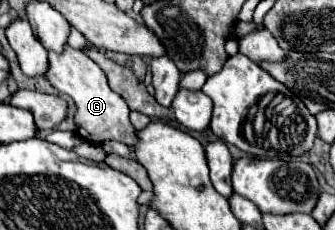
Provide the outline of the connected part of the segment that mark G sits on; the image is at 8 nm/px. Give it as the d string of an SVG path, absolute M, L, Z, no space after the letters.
M66 45L62 53L48 51L48 69L46 69L44 77L60 93L66 93L74 99L74 105L76 105L74 123L76 123L78 135L84 141L102 143L102 141L114 139L114 141L120 141L120 143L126 143L126 145L136 143L134 127L128 119L128 113L130 113L128 105L124 103L124 99L120 99L120 95L116 95L108 87L104 71L84 51L72 49L70 45Z

